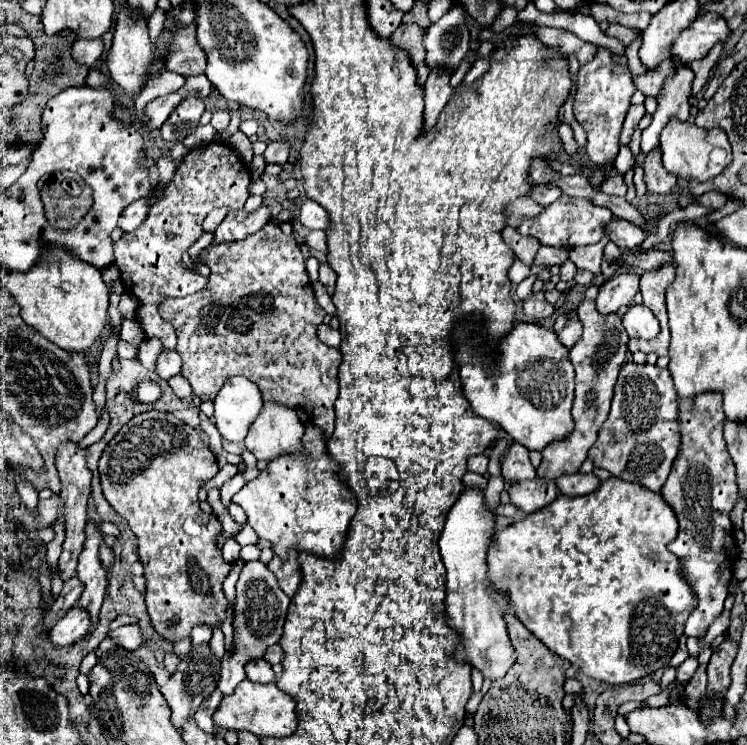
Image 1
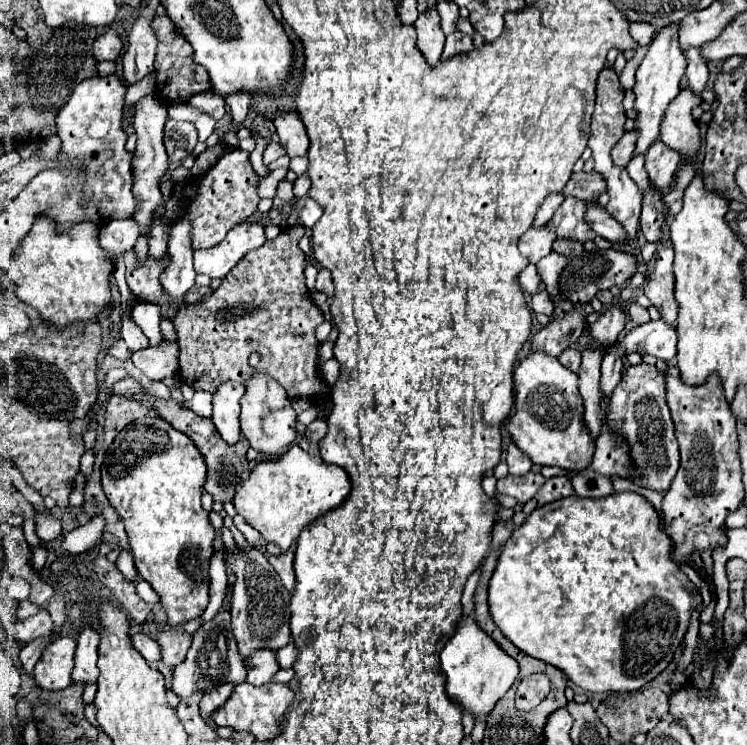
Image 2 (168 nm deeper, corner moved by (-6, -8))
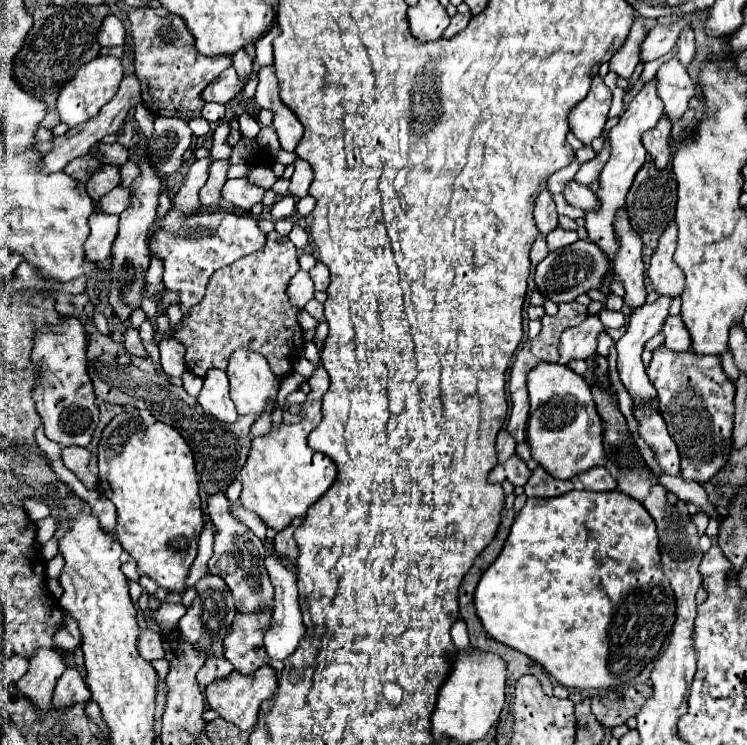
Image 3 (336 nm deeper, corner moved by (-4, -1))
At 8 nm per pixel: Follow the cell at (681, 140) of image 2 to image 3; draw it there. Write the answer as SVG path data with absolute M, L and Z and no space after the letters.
M670 59L660 65L656 71L656 83L658 95L666 107L666 117L670 121L678 121L696 93L696 83L690 79L686 67L678 59Z

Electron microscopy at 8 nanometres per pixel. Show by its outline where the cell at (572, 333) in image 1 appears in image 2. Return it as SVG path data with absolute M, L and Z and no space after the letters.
M566 348L566 350L560 354L558 360L560 360L566 368L570 368L572 372L576 372L578 366L580 366L580 350L578 350L578 348Z

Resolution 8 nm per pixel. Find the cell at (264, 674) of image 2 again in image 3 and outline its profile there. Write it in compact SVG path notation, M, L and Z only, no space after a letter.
M268 607L254 613L236 611L232 631L224 637L224 657L232 661L238 673L250 675L268 661L264 651L264 633L268 631L270 615Z

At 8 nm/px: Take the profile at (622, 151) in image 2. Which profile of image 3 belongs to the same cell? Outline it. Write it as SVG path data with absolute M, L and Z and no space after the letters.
M606 139L606 143L604 143L602 151L600 151L592 161L586 161L586 163L580 165L580 171L576 173L574 179L576 179L578 183L590 185L592 181L598 179L598 175L600 175L600 171L602 171L602 167L604 167L606 161L608 161L608 139Z

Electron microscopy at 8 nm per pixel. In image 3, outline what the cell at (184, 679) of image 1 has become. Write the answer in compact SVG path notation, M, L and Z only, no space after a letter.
M212 573L204 575L196 583L196 593L198 595L194 597L194 601L188 607L186 615L180 619L178 629L184 635L184 639L188 639L188 643L192 643L194 647L204 649L208 655L222 655L222 639L230 631L232 619L234 619L234 613L236 613L232 593L230 593L228 585Z

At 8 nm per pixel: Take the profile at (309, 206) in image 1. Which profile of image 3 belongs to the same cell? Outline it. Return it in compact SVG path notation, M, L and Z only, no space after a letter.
M306 195L304 199L298 199L298 203L296 203L296 211L298 211L298 215L300 215L300 217L306 217L306 215L310 215L310 213L312 213L314 205L316 205L314 197Z

